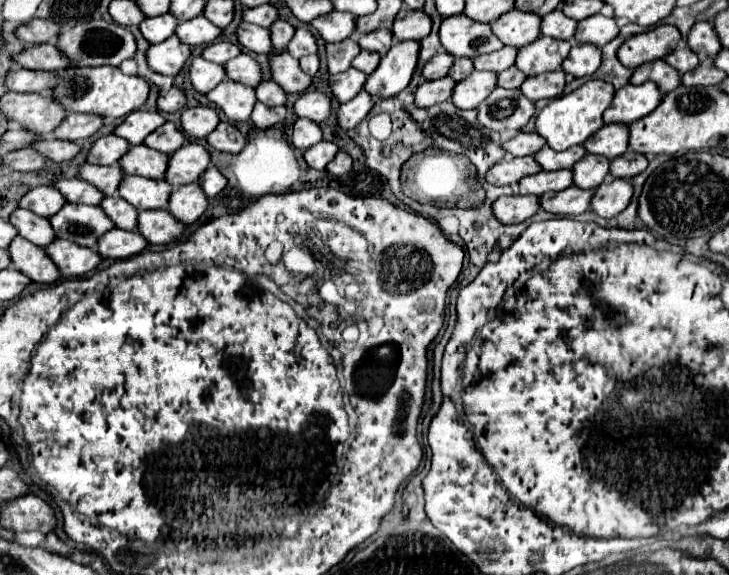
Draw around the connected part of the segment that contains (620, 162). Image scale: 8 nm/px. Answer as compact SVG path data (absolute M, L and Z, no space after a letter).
M626 151L624 155L610 161L610 175L614 179L632 179L648 167L648 159L644 155L632 155Z

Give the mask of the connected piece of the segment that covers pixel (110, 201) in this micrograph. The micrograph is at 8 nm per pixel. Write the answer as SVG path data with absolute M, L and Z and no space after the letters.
M112 195L112 197L104 197L100 201L100 207L110 217L114 227L126 229L126 231L136 229L136 215L138 215L138 211L128 201L120 199L118 195Z

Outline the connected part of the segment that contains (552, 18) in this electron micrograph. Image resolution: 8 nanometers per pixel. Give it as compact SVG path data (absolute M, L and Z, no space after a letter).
M556 9L556 11L542 17L540 33L546 37L552 37L552 39L572 39L576 25L578 23L574 19L568 19L562 11Z

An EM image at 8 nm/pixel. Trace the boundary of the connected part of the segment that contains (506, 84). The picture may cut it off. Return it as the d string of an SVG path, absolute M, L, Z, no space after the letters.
M508 67L506 71L498 73L498 87L504 87L504 89L518 89L520 83L526 79L526 75L520 75L520 71L516 71L516 67Z

